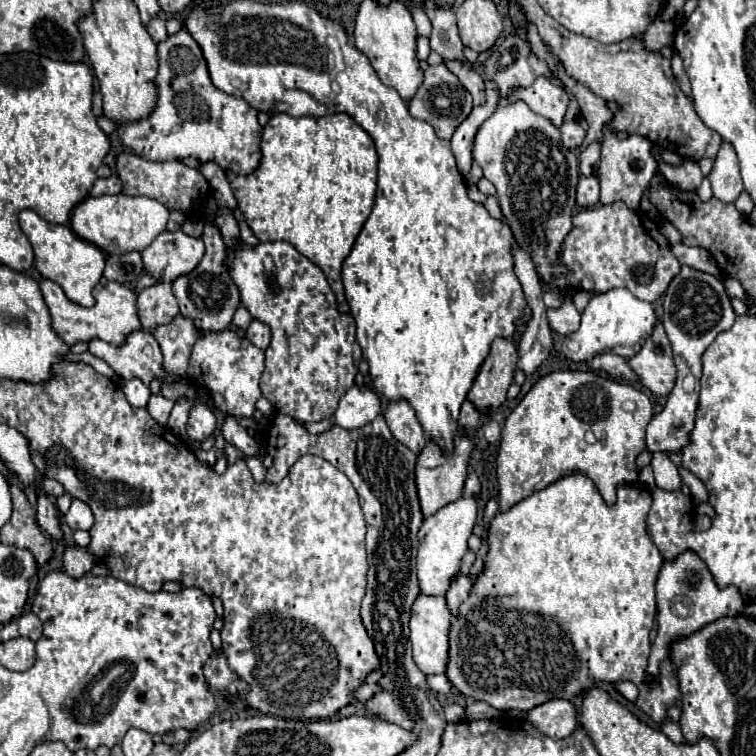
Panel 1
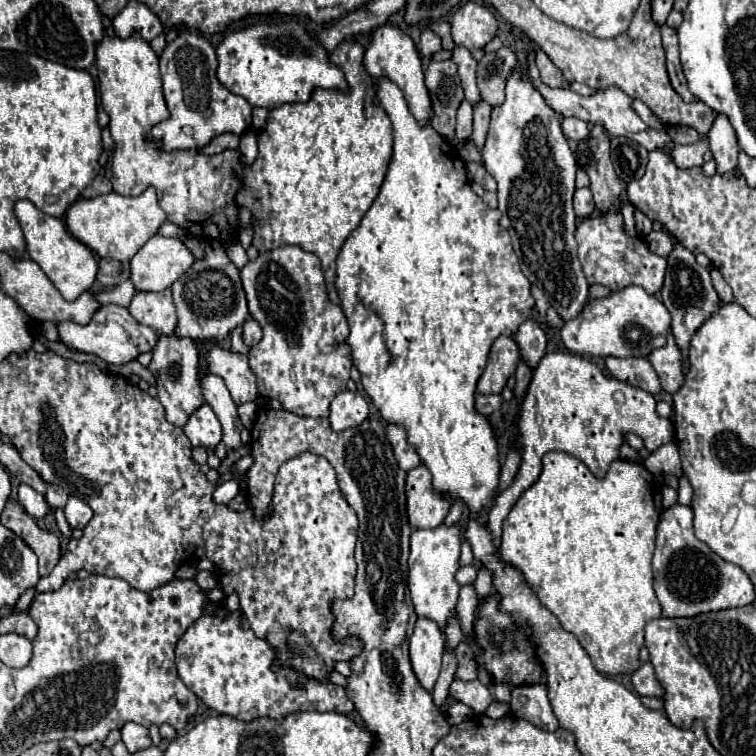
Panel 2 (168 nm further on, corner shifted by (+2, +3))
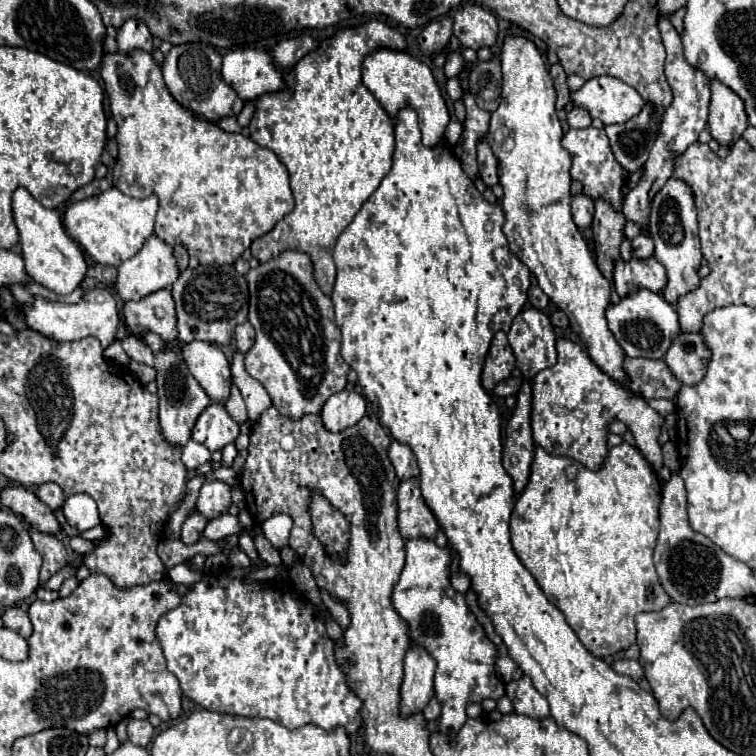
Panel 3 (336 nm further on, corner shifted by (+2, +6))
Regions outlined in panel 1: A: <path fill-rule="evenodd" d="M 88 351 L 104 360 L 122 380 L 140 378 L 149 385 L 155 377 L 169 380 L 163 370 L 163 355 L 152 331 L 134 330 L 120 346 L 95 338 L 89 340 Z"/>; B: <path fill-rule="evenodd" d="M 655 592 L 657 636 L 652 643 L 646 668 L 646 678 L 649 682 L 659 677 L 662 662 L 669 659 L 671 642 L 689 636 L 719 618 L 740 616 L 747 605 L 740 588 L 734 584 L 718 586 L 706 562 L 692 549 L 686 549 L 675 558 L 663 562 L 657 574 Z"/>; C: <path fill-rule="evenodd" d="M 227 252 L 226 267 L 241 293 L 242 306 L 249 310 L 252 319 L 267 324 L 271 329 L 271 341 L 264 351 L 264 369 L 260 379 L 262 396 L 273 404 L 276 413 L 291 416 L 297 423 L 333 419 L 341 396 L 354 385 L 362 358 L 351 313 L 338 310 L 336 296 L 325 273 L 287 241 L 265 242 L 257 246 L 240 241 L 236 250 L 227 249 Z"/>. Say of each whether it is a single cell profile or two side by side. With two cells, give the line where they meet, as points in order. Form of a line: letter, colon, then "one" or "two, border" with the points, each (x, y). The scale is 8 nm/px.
A: one
B: one
C: one

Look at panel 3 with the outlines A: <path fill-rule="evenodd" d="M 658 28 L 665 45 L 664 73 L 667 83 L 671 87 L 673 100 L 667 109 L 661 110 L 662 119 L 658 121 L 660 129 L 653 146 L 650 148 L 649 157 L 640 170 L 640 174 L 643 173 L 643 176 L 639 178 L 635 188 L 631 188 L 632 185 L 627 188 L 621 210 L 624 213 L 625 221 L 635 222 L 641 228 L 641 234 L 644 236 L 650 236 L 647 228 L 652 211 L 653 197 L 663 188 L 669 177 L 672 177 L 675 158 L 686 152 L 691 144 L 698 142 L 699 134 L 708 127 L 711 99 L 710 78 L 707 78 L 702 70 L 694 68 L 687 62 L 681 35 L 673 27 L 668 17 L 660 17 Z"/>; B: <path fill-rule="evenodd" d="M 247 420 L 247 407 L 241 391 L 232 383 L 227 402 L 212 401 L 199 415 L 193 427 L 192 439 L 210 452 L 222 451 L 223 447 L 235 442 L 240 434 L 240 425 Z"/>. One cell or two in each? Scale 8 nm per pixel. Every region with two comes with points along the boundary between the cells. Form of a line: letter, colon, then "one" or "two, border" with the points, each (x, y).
A: one
B: two, border (224, 403), (226, 411), (239, 425)

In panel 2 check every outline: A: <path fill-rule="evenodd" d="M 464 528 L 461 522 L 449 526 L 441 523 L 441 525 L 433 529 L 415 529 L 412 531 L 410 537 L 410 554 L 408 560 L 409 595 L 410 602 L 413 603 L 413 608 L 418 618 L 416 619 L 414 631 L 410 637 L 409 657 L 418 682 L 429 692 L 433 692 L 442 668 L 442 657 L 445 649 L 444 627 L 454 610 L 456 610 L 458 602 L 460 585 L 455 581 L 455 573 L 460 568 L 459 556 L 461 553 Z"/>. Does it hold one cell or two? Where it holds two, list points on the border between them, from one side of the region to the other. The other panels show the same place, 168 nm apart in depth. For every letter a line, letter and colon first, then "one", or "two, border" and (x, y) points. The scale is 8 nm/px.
A: two, border (418, 617), (431, 618), (443, 630)

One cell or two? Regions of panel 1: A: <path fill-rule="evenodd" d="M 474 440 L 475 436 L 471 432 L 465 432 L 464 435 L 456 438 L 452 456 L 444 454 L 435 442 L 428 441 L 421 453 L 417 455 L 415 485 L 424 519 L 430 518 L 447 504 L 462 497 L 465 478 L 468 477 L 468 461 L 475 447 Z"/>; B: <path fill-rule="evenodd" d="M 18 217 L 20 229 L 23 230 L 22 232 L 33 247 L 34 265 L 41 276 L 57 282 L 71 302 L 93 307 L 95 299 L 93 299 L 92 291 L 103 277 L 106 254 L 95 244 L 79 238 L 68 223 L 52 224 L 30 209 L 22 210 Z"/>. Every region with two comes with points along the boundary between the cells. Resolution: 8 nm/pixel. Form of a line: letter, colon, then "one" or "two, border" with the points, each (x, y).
A: one
B: one

